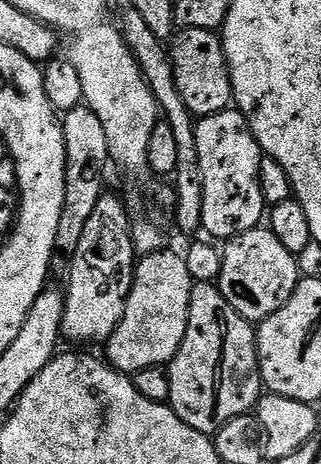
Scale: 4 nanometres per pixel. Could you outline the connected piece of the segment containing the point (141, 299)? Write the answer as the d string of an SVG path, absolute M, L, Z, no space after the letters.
M166 250L140 257L135 265L133 287L126 298L125 313L107 341L108 363L126 374L168 365L187 334L194 283L180 251Z

